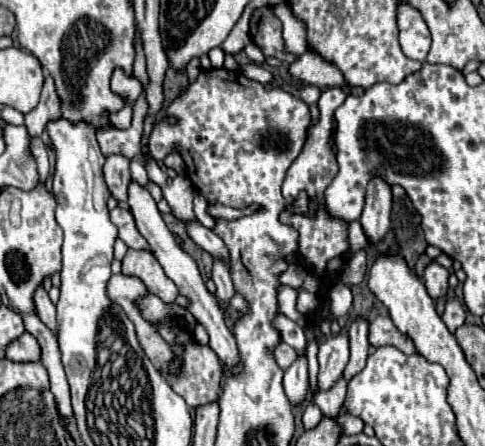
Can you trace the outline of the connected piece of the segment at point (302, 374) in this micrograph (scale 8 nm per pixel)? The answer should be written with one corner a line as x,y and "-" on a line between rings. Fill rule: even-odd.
300,356
286,372
284,372
284,390
288,400
294,406
300,406
308,394
308,364
306,358

